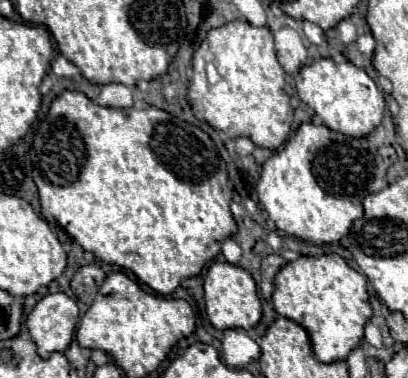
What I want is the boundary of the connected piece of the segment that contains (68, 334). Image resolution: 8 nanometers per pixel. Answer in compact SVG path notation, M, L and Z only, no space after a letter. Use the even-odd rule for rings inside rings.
M64 292L44 296L26 320L26 328L42 358L48 358L52 352L64 352L74 338L76 324L78 304Z

